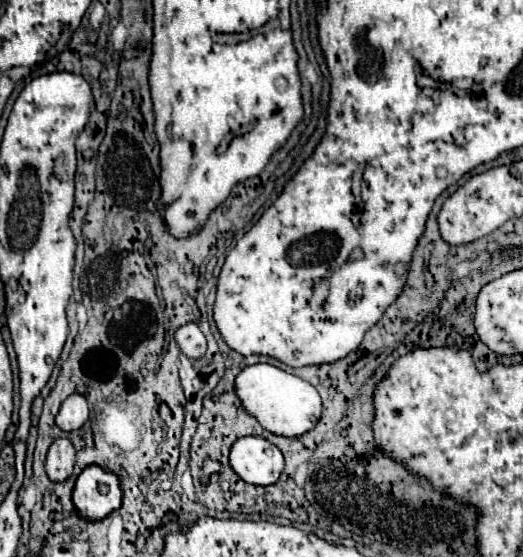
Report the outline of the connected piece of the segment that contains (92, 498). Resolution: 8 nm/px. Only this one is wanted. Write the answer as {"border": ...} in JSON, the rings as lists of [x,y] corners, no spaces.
{"border":[[[87,466],[73,488],[73,504],[87,520],[101,520],[113,510],[121,508],[123,490],[117,474],[101,468]]]}

